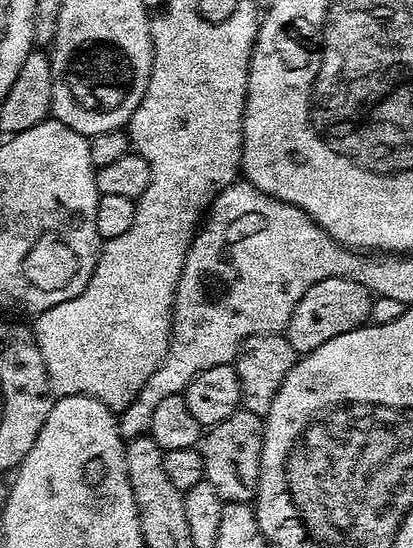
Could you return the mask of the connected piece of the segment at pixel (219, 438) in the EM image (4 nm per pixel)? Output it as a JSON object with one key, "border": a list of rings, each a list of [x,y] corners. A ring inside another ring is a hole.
{"border":[[[240,408],[204,433],[199,451],[204,459],[205,479],[215,486],[222,501],[248,503],[254,499],[258,470],[261,468],[263,432],[264,419]]]}

